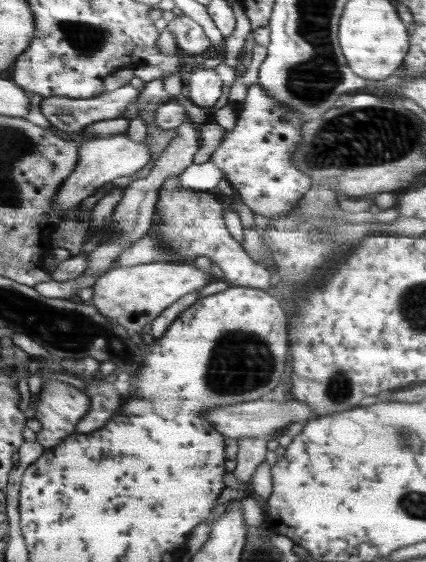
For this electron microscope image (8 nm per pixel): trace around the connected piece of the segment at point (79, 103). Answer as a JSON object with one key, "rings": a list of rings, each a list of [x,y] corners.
{"rings":[[[126,84],[113,92],[104,92],[102,95],[91,98],[66,98],[64,96],[44,97],[40,102],[40,110],[46,120],[49,120],[54,129],[61,134],[71,135],[86,129],[99,120],[110,120],[124,117],[126,107],[134,104],[139,96],[139,90]]]}

